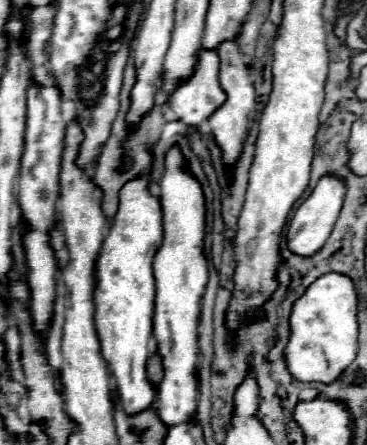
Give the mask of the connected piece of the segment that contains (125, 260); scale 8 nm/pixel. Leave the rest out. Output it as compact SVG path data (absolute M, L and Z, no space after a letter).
M147 174L123 186L119 194L119 212L109 226L95 268L95 328L101 340L101 354L119 384L121 404L129 416L151 408L155 400L155 390L147 380L145 366L151 356L149 344L153 336L155 308L155 280L151 264L163 240L163 224L159 200L151 194L149 186L151 182Z

